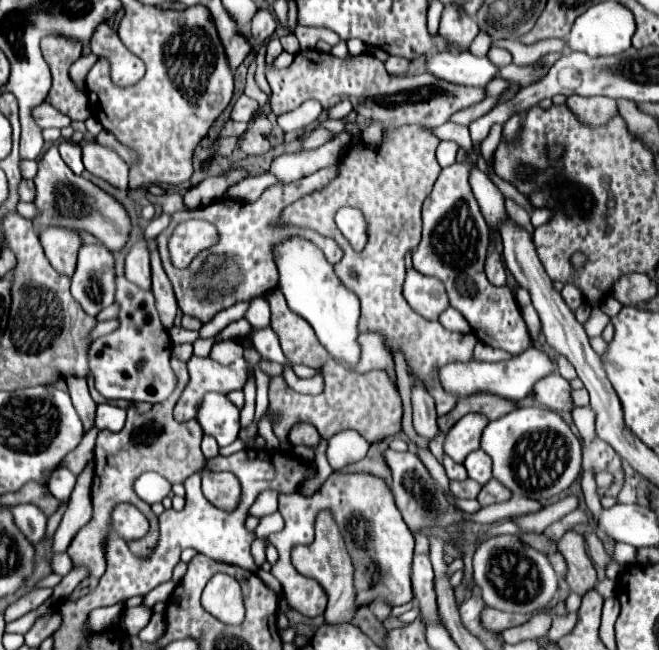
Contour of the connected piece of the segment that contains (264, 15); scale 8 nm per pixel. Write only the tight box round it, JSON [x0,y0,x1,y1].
[251,8,277,42]

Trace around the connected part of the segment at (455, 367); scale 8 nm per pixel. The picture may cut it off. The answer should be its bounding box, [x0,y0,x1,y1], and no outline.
[439,348,557,402]

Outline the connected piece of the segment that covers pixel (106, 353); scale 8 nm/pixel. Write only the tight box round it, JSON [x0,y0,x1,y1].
[89,274,177,404]

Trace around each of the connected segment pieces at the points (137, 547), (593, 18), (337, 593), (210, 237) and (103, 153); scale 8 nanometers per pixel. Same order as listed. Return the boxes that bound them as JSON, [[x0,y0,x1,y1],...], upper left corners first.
[[129,512,159,556],[565,2,635,58],[291,510,357,624],[169,220,219,268],[83,142,129,190]]

